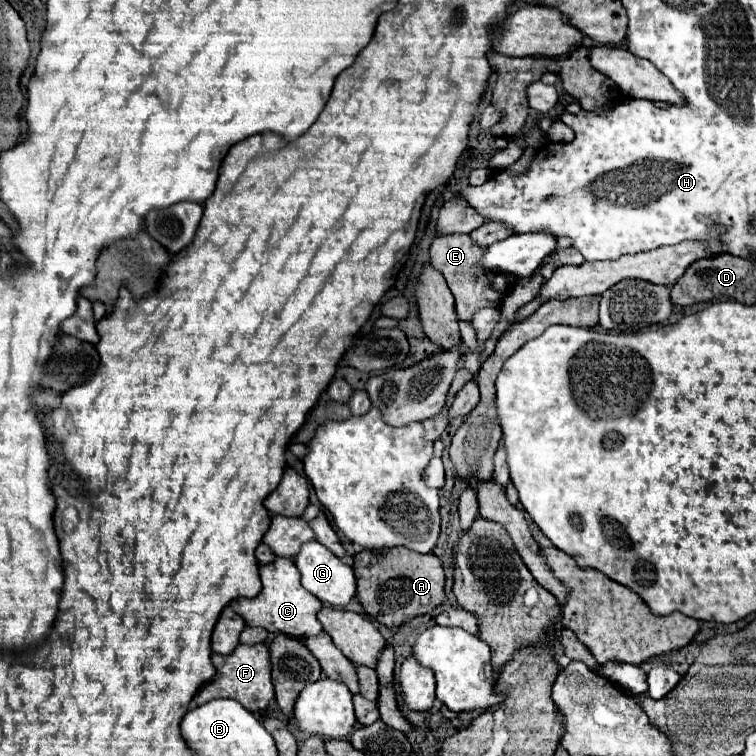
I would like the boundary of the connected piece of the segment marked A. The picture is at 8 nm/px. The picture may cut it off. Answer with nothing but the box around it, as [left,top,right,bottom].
[353,548,445,628]

